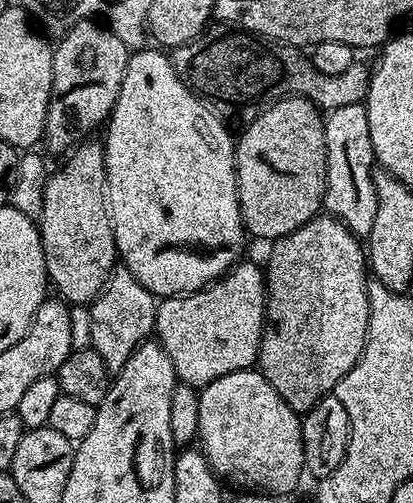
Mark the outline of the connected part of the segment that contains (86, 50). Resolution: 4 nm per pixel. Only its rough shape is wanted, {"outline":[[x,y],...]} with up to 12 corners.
{"outline":[[79,22],[53,47],[43,143],[65,153],[108,120],[131,51]]}

